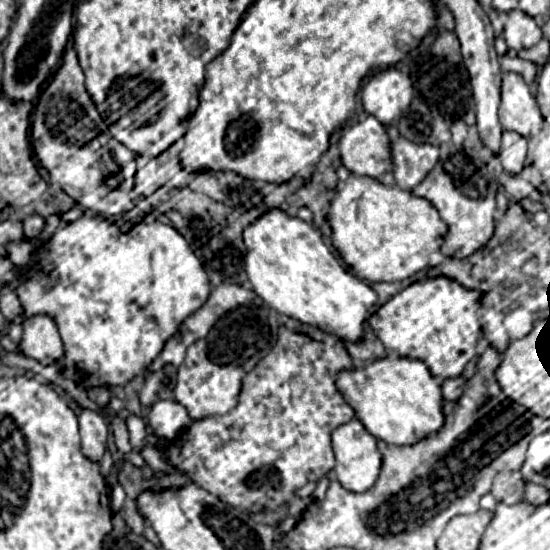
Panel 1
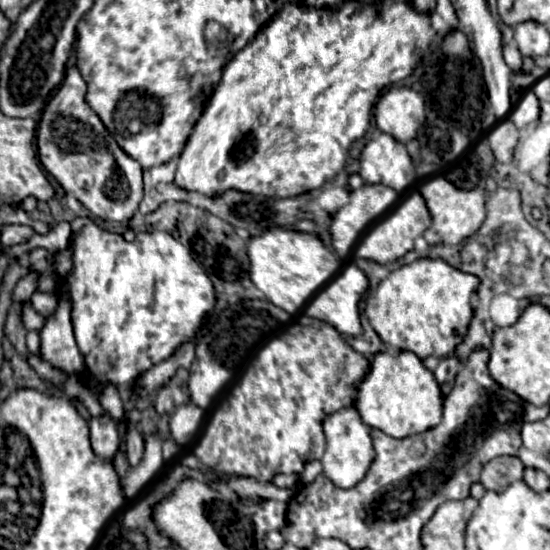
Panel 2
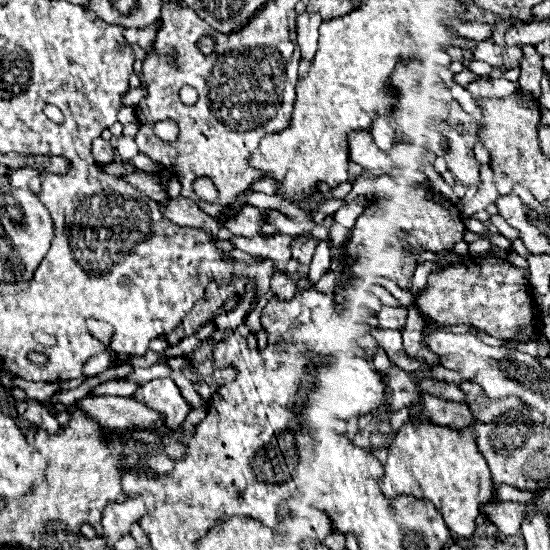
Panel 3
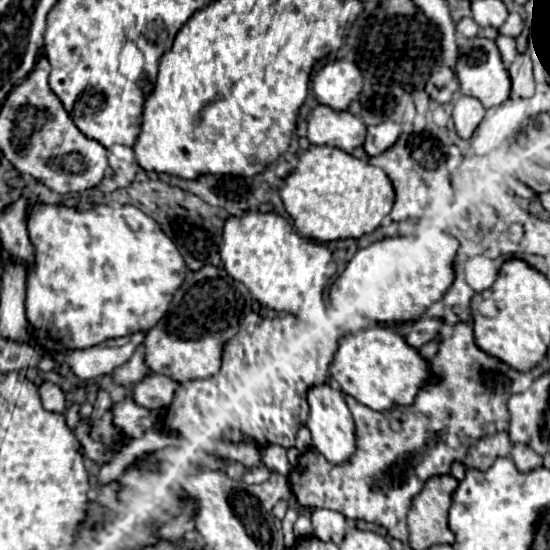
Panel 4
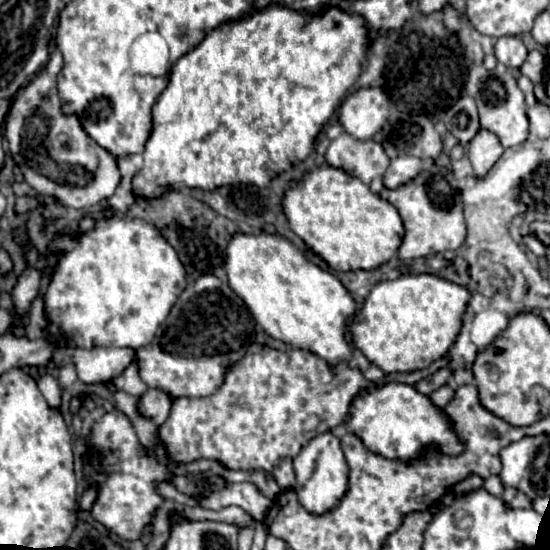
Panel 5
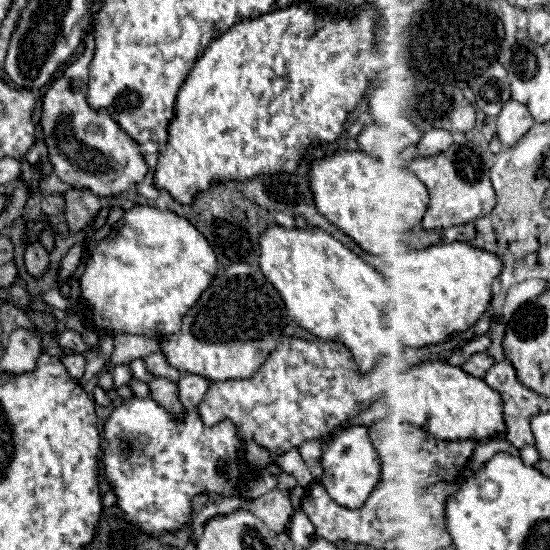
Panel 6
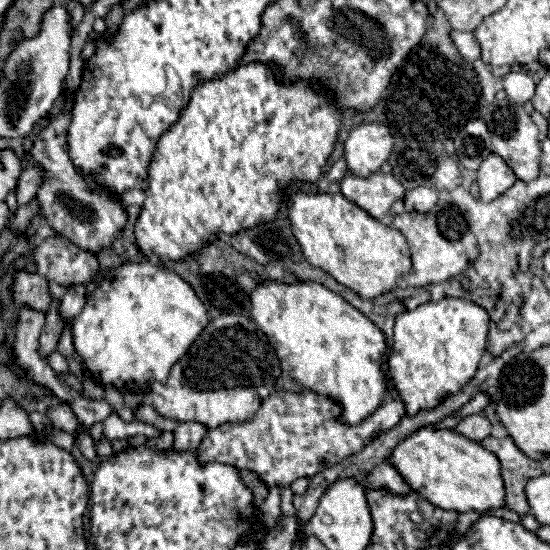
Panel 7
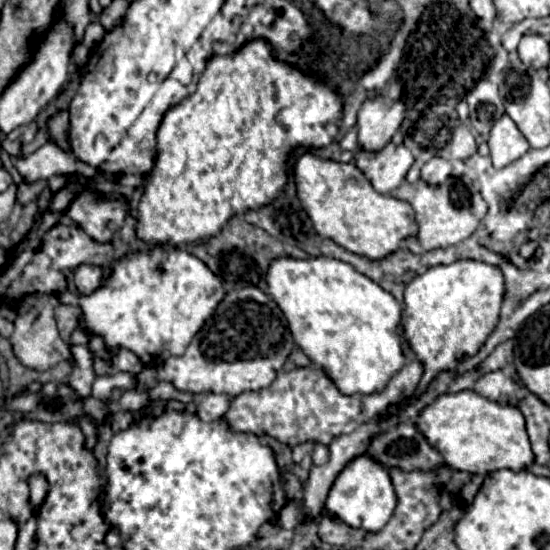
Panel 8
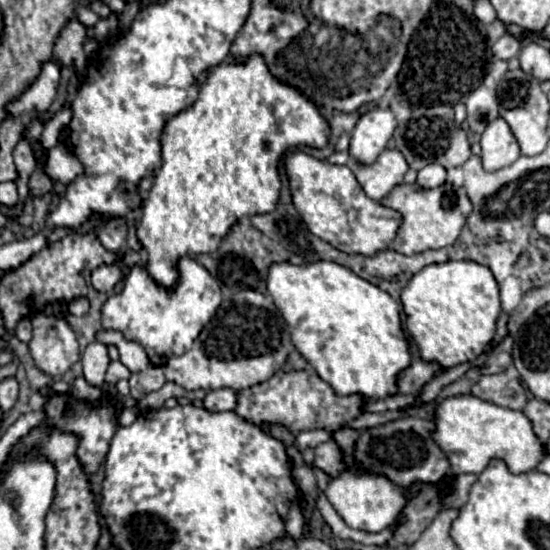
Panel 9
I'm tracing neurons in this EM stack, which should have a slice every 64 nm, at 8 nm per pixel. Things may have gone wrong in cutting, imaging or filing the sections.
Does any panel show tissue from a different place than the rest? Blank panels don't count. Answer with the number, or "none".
3

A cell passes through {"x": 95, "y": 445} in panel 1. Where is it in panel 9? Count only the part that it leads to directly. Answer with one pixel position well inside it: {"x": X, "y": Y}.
{"x": 96, "y": 359}

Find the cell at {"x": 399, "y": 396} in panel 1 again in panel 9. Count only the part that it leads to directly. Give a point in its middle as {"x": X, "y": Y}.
{"x": 471, "y": 431}

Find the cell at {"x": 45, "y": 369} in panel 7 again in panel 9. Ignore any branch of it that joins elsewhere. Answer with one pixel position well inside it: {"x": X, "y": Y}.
{"x": 54, "y": 346}

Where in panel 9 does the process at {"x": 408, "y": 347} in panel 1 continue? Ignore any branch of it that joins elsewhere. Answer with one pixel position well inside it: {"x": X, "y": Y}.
{"x": 451, "y": 311}

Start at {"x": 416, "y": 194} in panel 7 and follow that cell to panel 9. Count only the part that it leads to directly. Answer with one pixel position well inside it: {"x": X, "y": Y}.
{"x": 431, "y": 176}

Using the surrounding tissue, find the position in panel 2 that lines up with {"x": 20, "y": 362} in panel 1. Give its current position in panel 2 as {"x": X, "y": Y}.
{"x": 31, "y": 370}

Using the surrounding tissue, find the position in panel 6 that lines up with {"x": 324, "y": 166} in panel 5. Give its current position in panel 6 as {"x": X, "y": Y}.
{"x": 355, "y": 152}

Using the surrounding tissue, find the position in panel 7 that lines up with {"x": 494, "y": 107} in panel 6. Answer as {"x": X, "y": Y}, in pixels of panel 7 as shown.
{"x": 475, "y": 162}

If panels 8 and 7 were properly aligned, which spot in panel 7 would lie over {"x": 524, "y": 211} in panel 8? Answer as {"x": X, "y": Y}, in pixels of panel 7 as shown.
{"x": 512, "y": 246}

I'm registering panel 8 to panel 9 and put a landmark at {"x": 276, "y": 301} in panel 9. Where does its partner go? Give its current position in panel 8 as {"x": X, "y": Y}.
{"x": 281, "y": 301}

